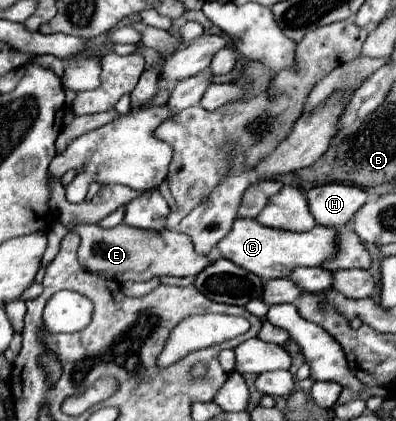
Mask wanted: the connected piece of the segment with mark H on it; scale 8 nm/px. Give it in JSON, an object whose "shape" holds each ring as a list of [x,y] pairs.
{"shape":[[[323,184],[307,192],[309,210],[317,224],[329,228],[345,226],[355,212],[365,204],[367,192],[359,186],[347,184]]]}

